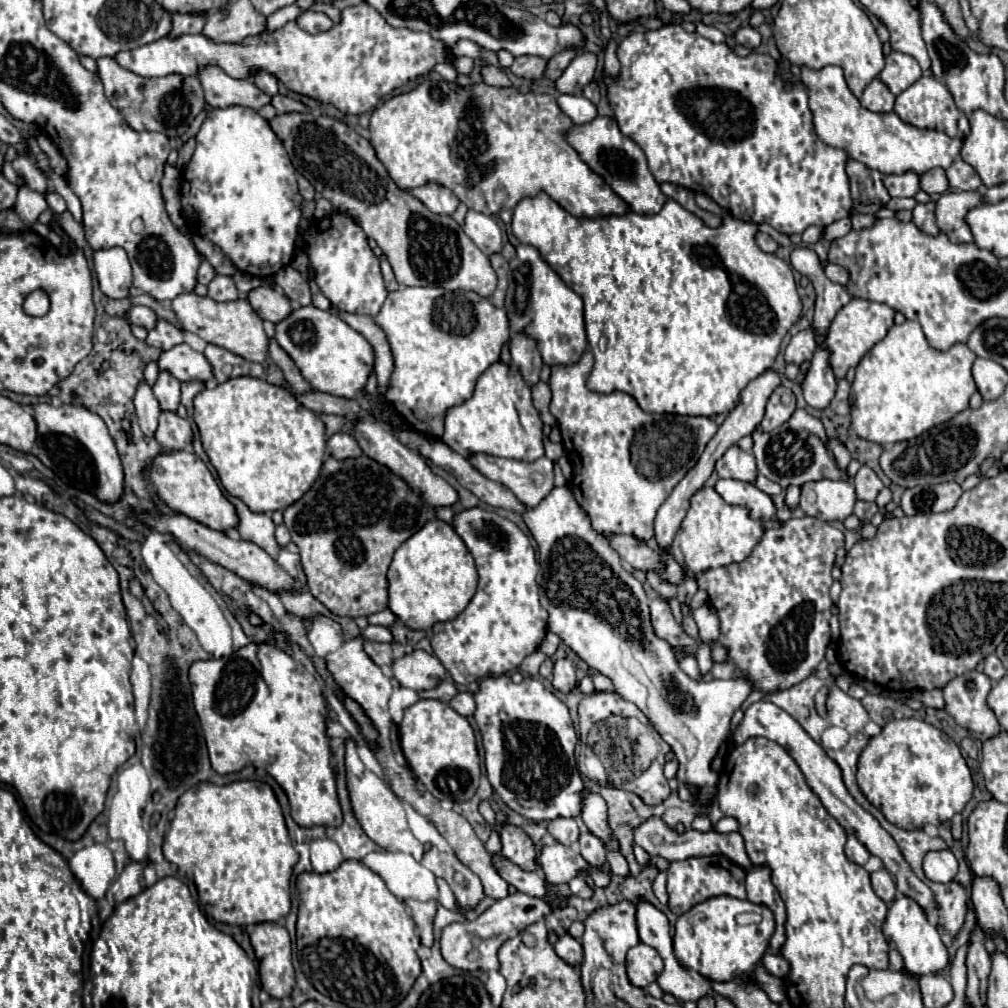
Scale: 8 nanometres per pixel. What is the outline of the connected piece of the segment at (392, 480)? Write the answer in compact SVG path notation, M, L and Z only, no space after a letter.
M358 456L350 460L328 458L324 462L320 478L314 486L292 506L284 510L284 524L290 530L292 542L300 548L300 560L308 578L310 592L338 616L370 616L388 606L388 580L386 572L396 548L418 532L426 520L428 510L422 500L406 486L402 478L390 472L386 466Z

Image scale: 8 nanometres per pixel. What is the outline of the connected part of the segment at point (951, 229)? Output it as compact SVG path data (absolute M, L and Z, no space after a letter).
M946 192L936 200L936 226L952 242L972 242L972 232L964 216L982 204L980 192Z

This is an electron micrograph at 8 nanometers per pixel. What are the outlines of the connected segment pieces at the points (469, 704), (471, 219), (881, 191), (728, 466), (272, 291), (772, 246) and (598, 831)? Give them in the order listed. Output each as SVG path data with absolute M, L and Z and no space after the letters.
M468 692L456 694L448 704L450 704L458 714L462 714L462 716L472 716L472 714L474 714L474 708L476 708L474 698L472 698L472 694L468 694Z
M468 210L462 228L464 228L466 236L486 256L502 250L502 234L500 234L500 228L498 228L498 224L496 224L496 220L492 216L476 212L476 210Z
M852 158L846 164L846 174L850 178L852 210L860 214L876 214L890 200L890 194L884 186L884 174L854 162Z
M738 446L728 448L728 452L716 462L716 472L720 478L734 478L742 482L754 482L758 476L754 456Z
M270 286L254 288L246 294L246 298L248 298L250 306L254 308L254 312L262 320L270 320L274 324L284 320L292 312L288 298L282 292L278 292L276 288L270 288Z
M758 232L758 234L756 234L756 242L758 242L758 246L760 246L764 252L770 252L770 254L774 254L776 248L778 248L778 244L776 244L768 234L764 234L764 232Z
M586 794L584 796L584 808L582 808L582 822L586 828L596 836L602 838L602 842L612 852L620 852L620 842L614 836L614 832L608 826L608 814L606 814L606 802L598 794Z

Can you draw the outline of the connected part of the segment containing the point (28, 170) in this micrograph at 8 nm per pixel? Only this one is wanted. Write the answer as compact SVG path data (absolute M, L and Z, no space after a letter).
M18 154L16 160L14 160L14 170L24 178L26 186L30 190L36 190L36 192L46 192L48 188L48 178L38 170L38 166L34 166L24 154Z

